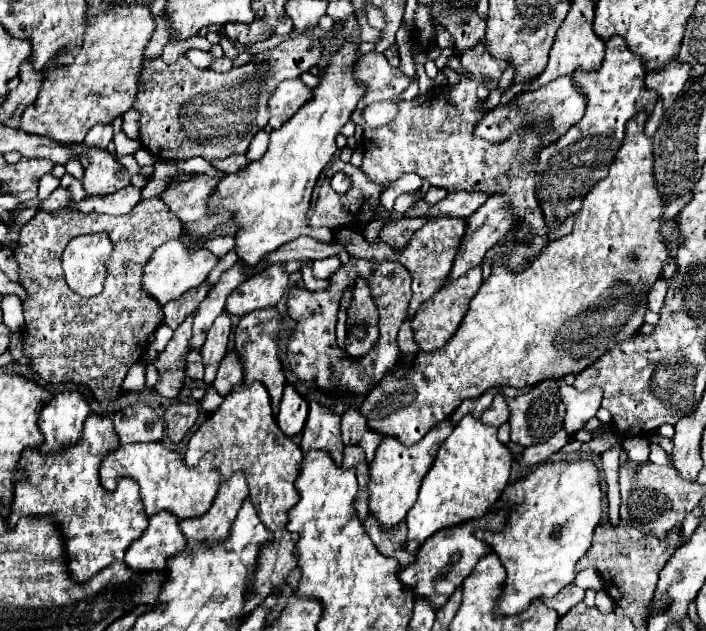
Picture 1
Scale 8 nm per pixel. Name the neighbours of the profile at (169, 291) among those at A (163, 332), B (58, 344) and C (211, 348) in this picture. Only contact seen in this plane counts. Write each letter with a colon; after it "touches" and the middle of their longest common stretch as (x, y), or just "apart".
A: apart
B: touches (143, 272)
C: apart

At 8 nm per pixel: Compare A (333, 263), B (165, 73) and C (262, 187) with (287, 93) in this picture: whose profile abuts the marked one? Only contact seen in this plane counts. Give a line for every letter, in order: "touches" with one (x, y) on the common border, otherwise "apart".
A: apart
B: touches (271, 96)
C: touches (295, 112)

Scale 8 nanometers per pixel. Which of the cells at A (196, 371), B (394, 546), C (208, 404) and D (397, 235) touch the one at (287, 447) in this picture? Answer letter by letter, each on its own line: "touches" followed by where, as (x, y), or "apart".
A: apart
B: apart
C: touches (217, 406)
D: apart

